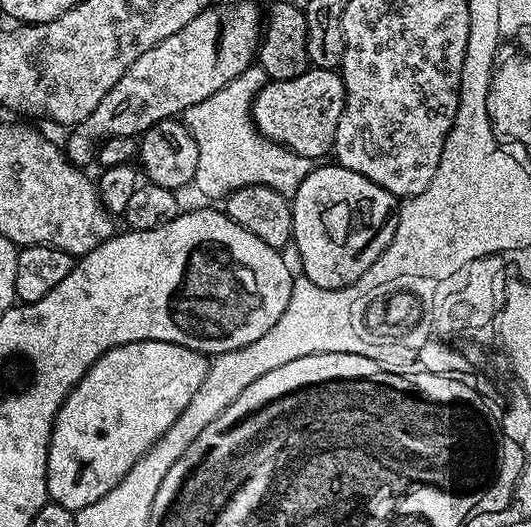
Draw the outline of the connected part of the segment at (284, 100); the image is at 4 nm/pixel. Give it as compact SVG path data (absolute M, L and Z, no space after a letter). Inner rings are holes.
M308 68L304 74L293 80L268 81L259 89L259 94L251 103L251 116L255 126L266 138L288 146L294 154L300 154L312 160L323 160L326 154L332 153L337 124L341 120L341 112L345 108L345 88L342 77L335 70L317 70Z

